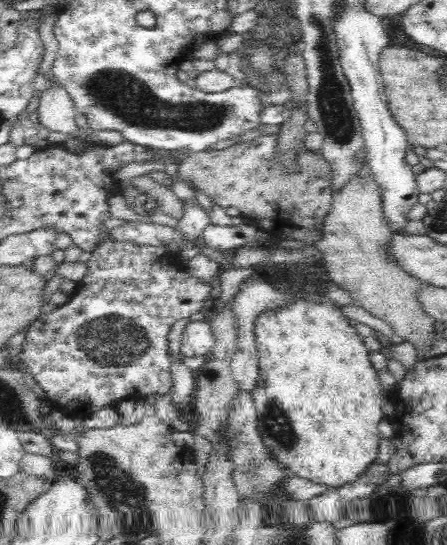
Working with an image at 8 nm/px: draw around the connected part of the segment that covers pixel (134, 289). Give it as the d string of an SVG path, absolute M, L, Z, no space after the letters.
M106 240L100 243L93 251L91 251L90 259L87 262L87 274L79 282L74 294L66 303L63 303L56 310L41 314L39 321L30 323L27 326L28 331L22 342L22 351L18 356L18 362L23 367L23 370L28 369L32 376L31 384L37 389L41 396L44 397L55 410L63 412L67 416L79 421L89 417L94 412L102 408L109 407L112 403L118 402L124 398L136 399L141 396L152 397L153 395L162 395L172 388L171 378L171 354L167 345L167 334L171 330L171 326L183 318L190 318L193 312L201 310L203 304L207 304L207 298L213 301L213 298L218 291L217 280L213 280L213 284L199 283L195 280L195 276L191 276L183 269L183 266L175 266L169 260L170 255L165 253L165 247L155 246L134 246L133 244L120 244Z

